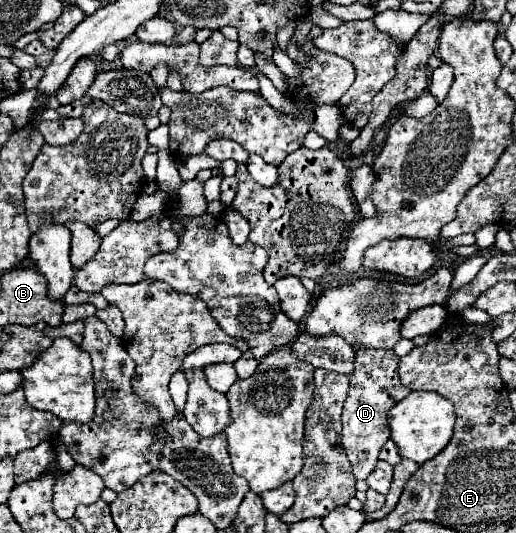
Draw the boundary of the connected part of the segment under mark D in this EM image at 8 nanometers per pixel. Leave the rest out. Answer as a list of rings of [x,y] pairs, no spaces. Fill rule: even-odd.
[[[358,347],[354,351],[354,373],[342,413],[342,445],[352,463],[356,479],[366,479],[378,463],[378,453],[388,441],[388,411],[410,393],[398,377],[398,355],[392,349]]]

